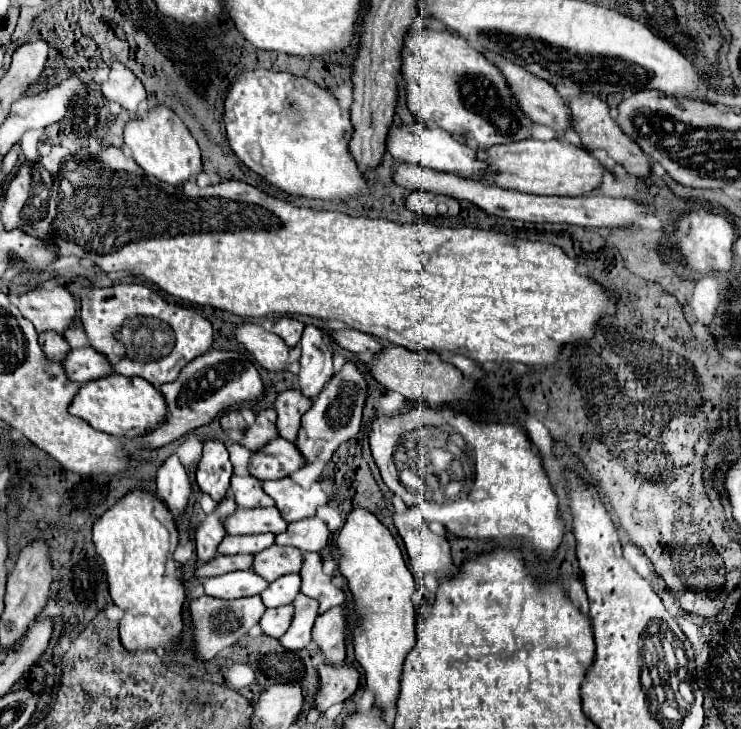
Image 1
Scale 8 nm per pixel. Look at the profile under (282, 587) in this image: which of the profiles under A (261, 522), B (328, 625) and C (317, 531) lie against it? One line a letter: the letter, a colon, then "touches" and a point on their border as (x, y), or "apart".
A: apart
B: apart
C: apart

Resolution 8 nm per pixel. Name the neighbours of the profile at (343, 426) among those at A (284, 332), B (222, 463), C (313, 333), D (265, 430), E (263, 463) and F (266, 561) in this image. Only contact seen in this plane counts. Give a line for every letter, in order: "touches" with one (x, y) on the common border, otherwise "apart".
A: apart
B: apart
C: touches (324, 387)
D: apart
E: touches (299, 451)
F: apart

